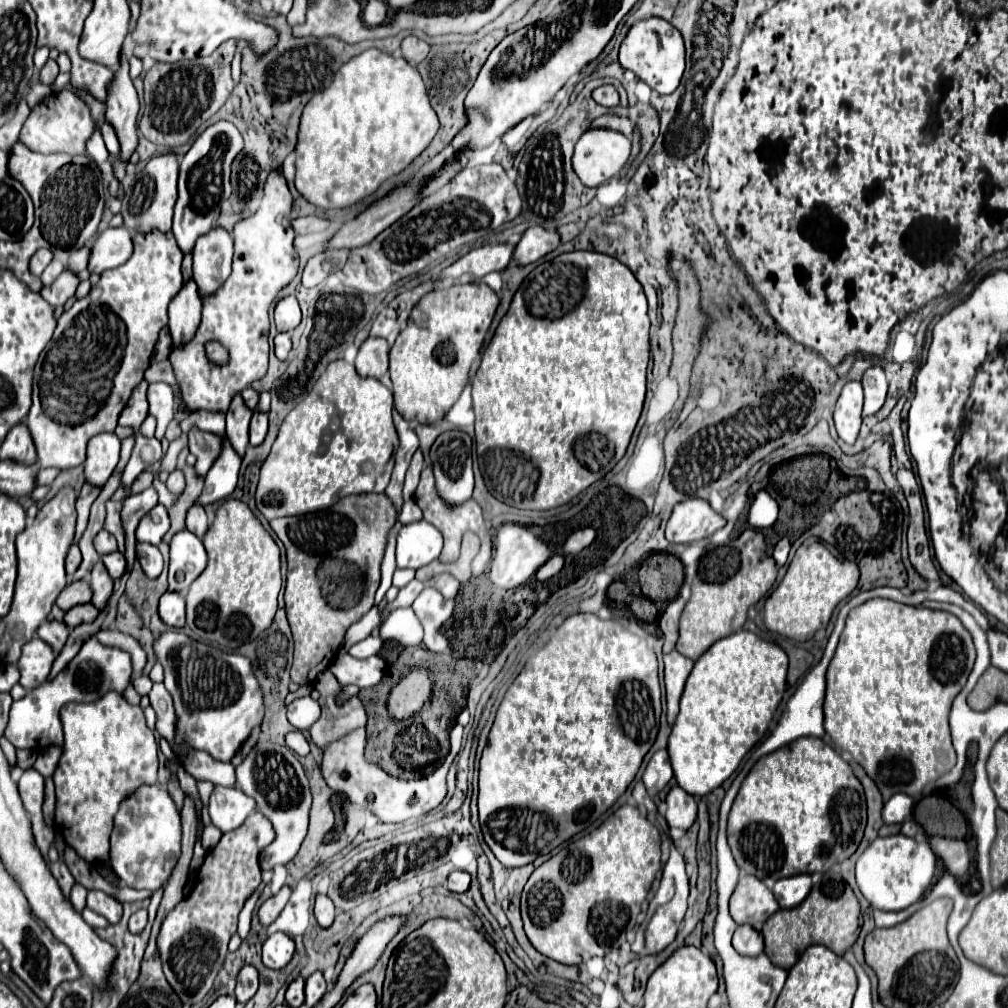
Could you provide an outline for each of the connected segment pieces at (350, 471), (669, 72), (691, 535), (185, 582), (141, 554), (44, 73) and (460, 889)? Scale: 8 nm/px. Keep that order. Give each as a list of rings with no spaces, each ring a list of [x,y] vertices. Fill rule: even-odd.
[[[339,359],[333,361],[313,391],[285,417],[279,427],[279,435],[265,463],[261,465],[261,477],[255,493],[257,509],[267,521],[279,517],[305,515],[333,507],[339,497],[351,493],[383,493],[391,479],[393,453],[399,445],[397,431],[391,419],[393,395],[377,379],[365,379],[355,371],[355,365]]]
[[[651,17],[645,21],[637,21],[619,51],[619,63],[625,69],[635,71],[635,75],[639,79],[643,79],[651,89],[655,89],[661,95],[673,93],[683,77],[685,71],[685,45],[683,45],[683,37],[679,37],[677,29],[671,29],[671,25],[667,25],[667,21],[659,19],[659,17]]]
[[[695,497],[675,505],[665,535],[671,543],[693,543],[725,527],[725,523],[723,515],[713,511],[709,501]]]
[[[179,531],[171,539],[171,563],[169,563],[169,591],[185,593],[189,585],[207,567],[207,553],[191,531]]]
[[[137,543],[137,559],[149,579],[157,579],[163,571],[163,557],[155,545]]]
[[[47,59],[47,63],[45,63],[43,69],[41,69],[41,83],[45,83],[45,85],[53,83],[55,77],[57,77],[57,73],[59,73],[57,61],[55,61],[55,59]]]
[[[454,871],[448,877],[448,889],[451,892],[463,893],[468,890],[471,876],[467,872]]]

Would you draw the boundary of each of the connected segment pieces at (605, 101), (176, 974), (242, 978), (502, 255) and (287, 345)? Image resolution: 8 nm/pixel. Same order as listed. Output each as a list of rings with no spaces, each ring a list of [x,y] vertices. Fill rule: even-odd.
[[[601,85],[593,91],[593,99],[603,107],[615,107],[619,105],[619,93],[613,85]]]
[[[251,813],[251,817],[247,817],[247,821],[225,833],[219,841],[219,845],[215,849],[211,849],[205,855],[203,865],[197,871],[195,877],[195,885],[189,893],[187,899],[183,899],[163,921],[161,925],[161,933],[159,933],[159,953],[163,957],[163,971],[165,977],[169,981],[169,985],[179,993],[183,1003],[197,1003],[201,1001],[213,985],[215,975],[219,973],[219,969],[223,967],[225,955],[227,955],[227,945],[231,935],[237,931],[237,915],[243,907],[243,903],[247,901],[247,897],[255,891],[255,887],[261,883],[261,867],[259,867],[259,853],[265,845],[269,845],[275,839],[275,831],[271,829],[271,823],[261,815],[261,813]]]
[[[245,965],[241,971],[239,971],[239,977],[237,977],[237,987],[235,987],[235,999],[239,1003],[247,1003],[255,993],[257,993],[257,981],[259,973],[253,965]]]
[[[485,245],[479,249],[471,249],[453,265],[443,269],[439,279],[459,279],[465,273],[471,273],[475,279],[481,279],[491,271],[503,271],[509,265],[511,257],[513,245]]]
[[[277,333],[275,337],[275,355],[277,359],[285,361],[291,351],[291,333]]]

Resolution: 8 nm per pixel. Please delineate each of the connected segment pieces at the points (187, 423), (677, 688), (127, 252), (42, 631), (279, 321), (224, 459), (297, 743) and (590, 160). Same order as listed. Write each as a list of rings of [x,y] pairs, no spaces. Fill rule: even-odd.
[[[193,411],[187,419],[183,419],[180,427],[184,433],[188,433],[197,427],[201,431],[211,431],[211,433],[219,433],[225,437],[223,429],[225,429],[225,413],[213,413],[213,411]]]
[[[677,651],[663,655],[663,661],[665,661],[665,689],[667,689],[667,721],[669,725],[673,725],[675,715],[679,713],[679,697],[693,669],[693,661]]]
[[[123,227],[103,229],[91,247],[91,255],[87,263],[89,273],[103,273],[107,269],[115,269],[123,265],[131,257],[131,249],[133,249],[131,237],[133,237],[131,231]]]
[[[45,621],[45,623],[39,627],[37,635],[39,635],[45,643],[49,643],[49,645],[53,647],[53,651],[59,655],[59,651],[63,649],[63,645],[65,645],[65,641],[67,641],[67,637],[69,637],[69,629],[67,629],[65,623]]]
[[[293,295],[281,299],[275,307],[277,331],[293,331],[299,323],[301,323],[301,309],[297,299]]]
[[[225,441],[225,449],[223,449],[221,457],[217,459],[217,463],[209,469],[209,473],[205,477],[205,487],[203,487],[201,495],[197,497],[195,505],[205,507],[205,505],[221,501],[221,499],[227,499],[237,487],[239,467],[241,467],[241,457],[235,453],[235,449],[231,449],[229,441]]]
[[[293,731],[287,735],[287,745],[289,749],[293,749],[297,755],[307,755],[309,753],[309,743],[307,739],[303,737],[301,731]]]
[[[589,129],[575,145],[573,169],[587,187],[599,187],[627,165],[631,139],[613,129]]]

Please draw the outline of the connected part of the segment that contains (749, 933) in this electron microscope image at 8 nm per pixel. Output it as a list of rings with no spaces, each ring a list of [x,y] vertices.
[[[741,925],[733,935],[733,947],[739,955],[755,957],[763,953],[763,937],[751,925]]]

